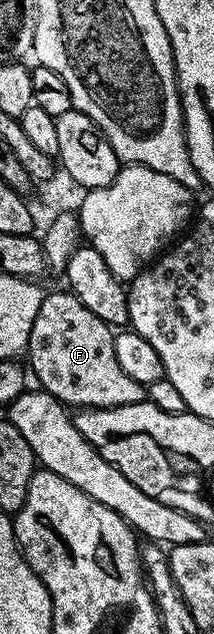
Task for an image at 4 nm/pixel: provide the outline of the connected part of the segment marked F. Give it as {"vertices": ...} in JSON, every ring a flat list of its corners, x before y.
{"vertices":[[61,289,61,291,51,291,49,290,47,294,44,296,44,300,42,301,42,305,38,309,38,317,34,317,34,325,30,329,30,337,28,338,28,346,26,348,26,356,28,355,28,363,27,366,30,368,32,366,32,371,34,374,36,374,36,379,41,388,43,390,49,391,53,397,56,399,59,399,61,403,67,405,69,408,72,409,87,409,90,407,121,407,122,405,130,405,131,403,143,403,146,399,146,387,145,384,139,383,138,381,134,381,134,377,129,377,126,372,123,371,122,365,118,365,118,357,114,357,114,331,113,328,108,326,108,323,106,321,102,321,102,317,94,317,94,313,90,313,90,309,86,309,86,305,82,305,82,301,78,301,78,297,76,295,73,295,71,291,67,289]]}

